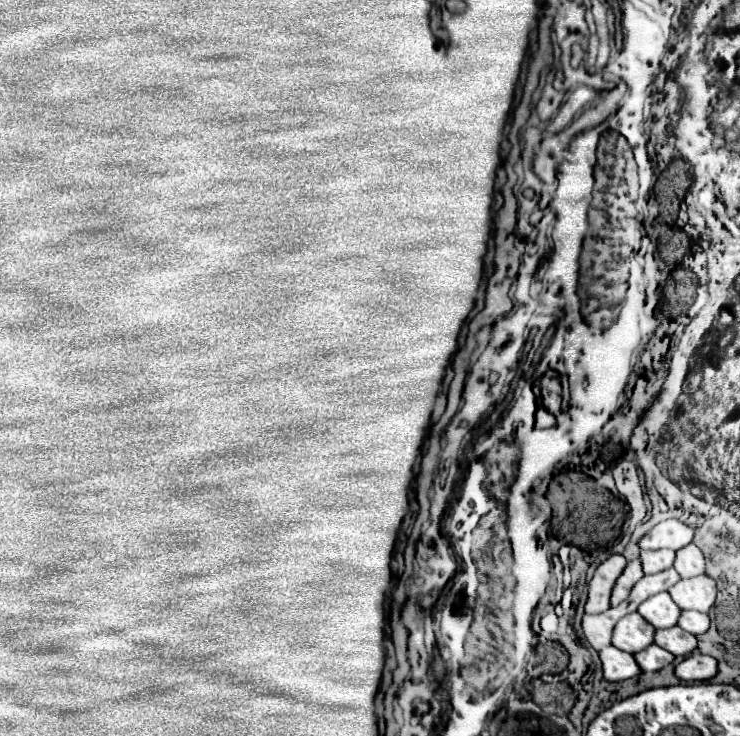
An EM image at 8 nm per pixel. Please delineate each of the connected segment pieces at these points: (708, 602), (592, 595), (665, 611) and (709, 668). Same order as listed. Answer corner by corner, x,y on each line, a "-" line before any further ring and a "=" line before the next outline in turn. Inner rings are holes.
698,575
692,579
678,581
674,587
670,587
668,593
682,609
694,609
694,611
708,613
716,601
718,585
712,577
=
612,555
608,561
604,561
592,581
590,581
590,591
588,591
588,601
586,601
586,613
596,615
602,611
610,609
610,591
614,589
614,583
618,575
622,575
626,567
626,559
622,555
=
658,593
650,599
646,599
640,607
638,613
652,623
656,629
666,629
666,627
676,627
678,625
678,615
682,609
670,599
668,593
=
692,653
676,667
676,675
688,683
708,681
716,673
718,673
718,661
710,655
702,655
702,653

